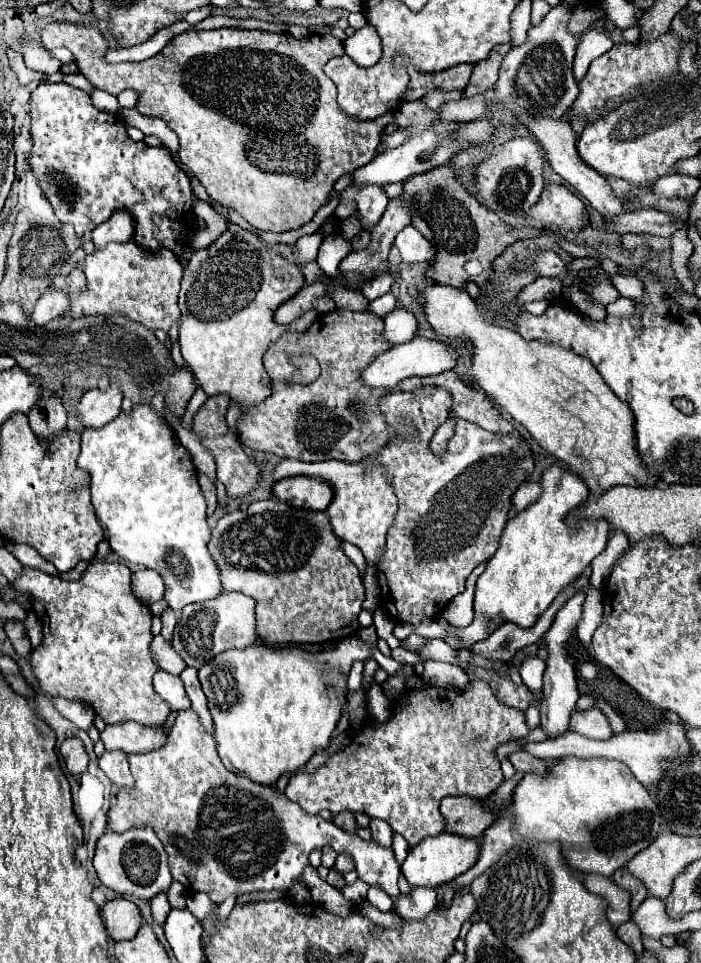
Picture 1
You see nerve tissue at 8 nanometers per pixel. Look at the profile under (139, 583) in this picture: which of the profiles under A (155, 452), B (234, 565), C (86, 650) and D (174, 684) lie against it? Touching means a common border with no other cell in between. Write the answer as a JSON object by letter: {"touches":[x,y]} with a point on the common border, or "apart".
{"A":{"touches":[162,580]},"B":"apart","C":{"touches":[133,592]},"D":"apart"}

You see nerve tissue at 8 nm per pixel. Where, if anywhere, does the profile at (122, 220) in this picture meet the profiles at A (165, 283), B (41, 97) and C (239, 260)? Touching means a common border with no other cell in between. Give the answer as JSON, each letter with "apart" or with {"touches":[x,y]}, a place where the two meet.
{"A":{"touches":[115,242]},"B":{"touches":[112,214]},"C":"apart"}

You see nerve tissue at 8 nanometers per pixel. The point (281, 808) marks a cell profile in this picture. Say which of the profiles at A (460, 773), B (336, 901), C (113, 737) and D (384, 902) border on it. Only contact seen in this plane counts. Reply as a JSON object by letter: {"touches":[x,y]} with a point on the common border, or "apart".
{"A":{"touches":[298,805]},"B":{"touches":[303,871]},"C":{"touches":[152,749]},"D":{"touches":[383,890]}}

